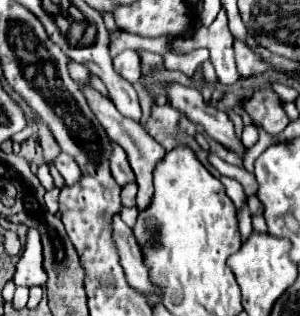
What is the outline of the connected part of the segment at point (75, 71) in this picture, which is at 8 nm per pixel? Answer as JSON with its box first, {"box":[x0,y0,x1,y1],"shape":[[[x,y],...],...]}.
{"box":[68,61,90,86],"shape":[[[70,61],[68,64],[68,70],[70,73],[70,76],[76,80],[83,82],[85,85],[90,86],[89,83],[89,70],[87,67],[84,67],[84,65],[80,63],[76,63],[75,61]]]}

